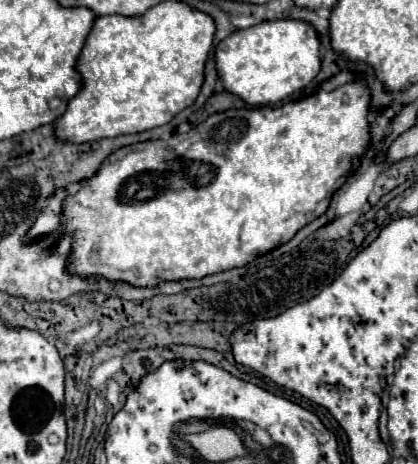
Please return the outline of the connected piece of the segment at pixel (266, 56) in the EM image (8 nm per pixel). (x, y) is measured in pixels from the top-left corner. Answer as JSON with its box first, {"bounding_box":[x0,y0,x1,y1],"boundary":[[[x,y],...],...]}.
{"bounding_box":[214,19,320,105],"boundary":[[[280,19],[264,21],[228,35],[214,53],[224,91],[248,105],[270,105],[304,89],[320,71],[320,41],[310,23]]]}

